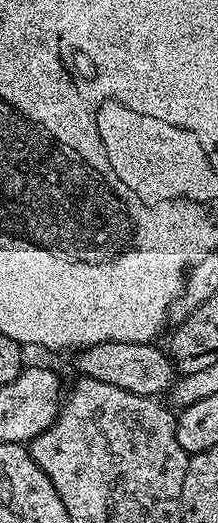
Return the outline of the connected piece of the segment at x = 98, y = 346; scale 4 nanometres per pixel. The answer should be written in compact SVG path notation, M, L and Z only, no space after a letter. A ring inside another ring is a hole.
M96 343L89 345L77 354L79 374L82 377L91 377L100 383L112 383L112 387L120 387L124 391L132 391L141 397L157 398L165 394L176 380L174 362L165 348L157 349L154 343Z

